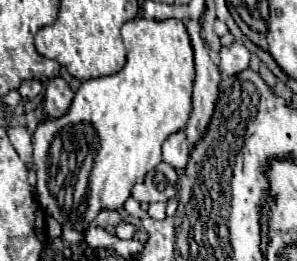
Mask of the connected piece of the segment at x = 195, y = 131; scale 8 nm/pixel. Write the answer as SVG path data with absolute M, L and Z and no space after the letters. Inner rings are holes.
M186 21L186 29L192 39L194 47L194 61L196 61L196 79L194 79L194 93L192 103L194 111L190 115L190 121L186 125L186 135L190 141L190 147L204 137L208 129L208 121L212 119L216 97L218 97L218 85L220 85L220 71L216 63L212 63L210 53L206 49L204 39L200 37L200 23L198 21Z

